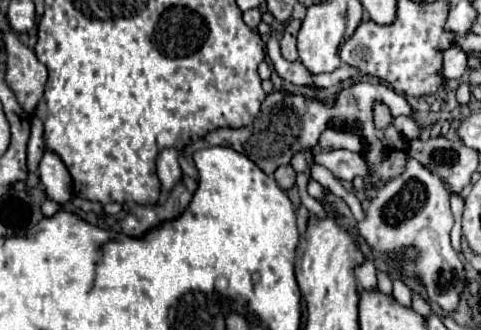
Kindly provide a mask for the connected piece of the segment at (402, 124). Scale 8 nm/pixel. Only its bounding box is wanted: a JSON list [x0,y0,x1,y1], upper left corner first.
[395,117,421,141]

